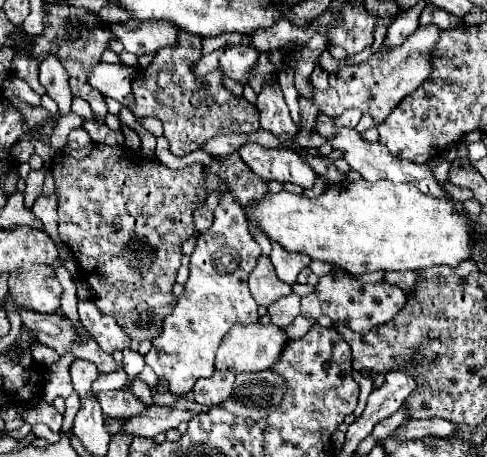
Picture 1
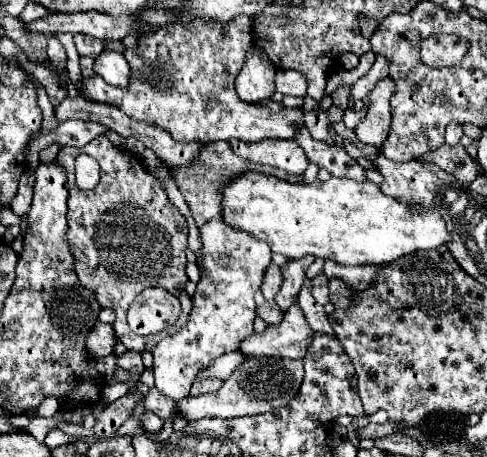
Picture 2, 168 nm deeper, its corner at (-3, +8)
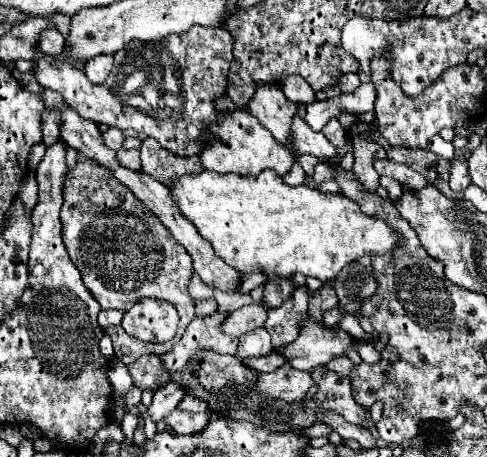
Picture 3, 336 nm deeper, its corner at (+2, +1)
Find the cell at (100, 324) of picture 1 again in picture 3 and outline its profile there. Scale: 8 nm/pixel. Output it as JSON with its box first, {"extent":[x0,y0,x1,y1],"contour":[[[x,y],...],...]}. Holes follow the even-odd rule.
{"extent":[98,309,124,329],"contour":[[[108,309],[108,311],[100,311],[98,323],[100,323],[102,329],[106,329],[110,325],[120,325],[122,317],[124,317],[124,313],[120,309]]]}

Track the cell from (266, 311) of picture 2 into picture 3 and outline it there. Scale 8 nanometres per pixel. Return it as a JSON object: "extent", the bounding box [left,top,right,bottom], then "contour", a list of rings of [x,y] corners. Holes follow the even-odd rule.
{"extent":[220,305,266,335],"contour":[[[250,305],[250,307],[242,307],[232,311],[224,323],[220,325],[220,329],[228,335],[242,335],[242,333],[250,333],[252,329],[262,327],[266,321],[266,309],[260,305]]]}

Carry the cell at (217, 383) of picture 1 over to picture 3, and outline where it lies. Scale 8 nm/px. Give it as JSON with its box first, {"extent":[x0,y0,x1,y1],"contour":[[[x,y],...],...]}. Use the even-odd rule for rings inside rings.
{"extent":[178,395,206,413],"contour":[[[186,395],[180,403],[178,403],[178,407],[182,409],[182,411],[192,411],[192,413],[206,413],[206,403],[202,403],[200,399],[194,399],[192,395]]]}

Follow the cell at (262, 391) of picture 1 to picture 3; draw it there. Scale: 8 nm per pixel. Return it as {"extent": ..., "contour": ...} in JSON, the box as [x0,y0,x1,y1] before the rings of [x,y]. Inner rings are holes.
{"extent":[260,363,314,401],"contour":[[[290,363],[282,365],[272,373],[260,373],[260,393],[274,399],[300,401],[308,395],[308,389],[314,385],[308,371],[294,369]]]}

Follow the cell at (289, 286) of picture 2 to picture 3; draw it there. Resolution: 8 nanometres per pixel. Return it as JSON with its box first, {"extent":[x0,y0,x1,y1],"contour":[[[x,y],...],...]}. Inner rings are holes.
{"extent":[264,287,308,349],"contour":[[[296,287],[292,297],[284,305],[268,311],[264,327],[272,335],[274,349],[284,347],[298,337],[300,327],[306,319],[306,307],[308,307],[308,291],[306,287]]]}

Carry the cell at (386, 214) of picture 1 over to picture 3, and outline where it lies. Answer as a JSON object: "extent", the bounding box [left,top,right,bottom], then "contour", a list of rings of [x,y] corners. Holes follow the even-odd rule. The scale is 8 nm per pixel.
{"extent":[170,171,398,283],"contour":[[[202,171],[196,175],[172,177],[170,179],[170,197],[178,207],[180,215],[188,219],[198,233],[212,245],[216,257],[226,265],[234,267],[238,273],[256,273],[262,271],[268,279],[282,277],[290,279],[296,273],[306,277],[316,277],[322,283],[332,281],[338,271],[362,255],[384,255],[398,245],[398,235],[392,231],[386,221],[370,219],[364,215],[352,199],[346,195],[332,195],[312,189],[308,185],[290,187],[274,171],[262,171],[256,177],[238,177],[238,175],[218,175],[214,171]]]}

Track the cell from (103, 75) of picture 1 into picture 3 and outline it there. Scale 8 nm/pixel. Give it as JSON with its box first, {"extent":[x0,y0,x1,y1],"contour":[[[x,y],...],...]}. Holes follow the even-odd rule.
{"extent":[84,55,112,83],"contour":[[[98,55],[88,59],[88,63],[84,65],[84,73],[92,83],[104,83],[104,79],[108,77],[112,69],[112,55]]]}

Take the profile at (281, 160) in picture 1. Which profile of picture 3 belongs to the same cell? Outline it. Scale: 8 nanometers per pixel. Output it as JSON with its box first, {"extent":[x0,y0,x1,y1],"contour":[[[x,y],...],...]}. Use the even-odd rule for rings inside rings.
{"extent":[198,109,296,175],"contour":[[[246,109],[220,113],[216,123],[210,125],[210,135],[212,139],[206,139],[206,147],[202,149],[202,153],[198,153],[202,167],[208,171],[216,171],[222,175],[258,175],[264,169],[272,169],[278,175],[284,175],[296,161],[290,153],[286,153],[284,147],[278,147],[270,131],[266,131],[266,127],[262,127],[262,123]]]}

